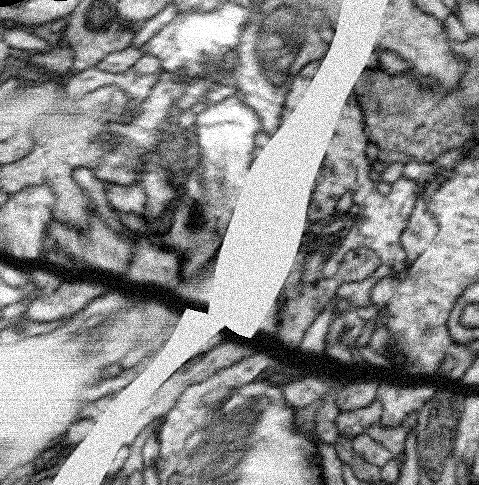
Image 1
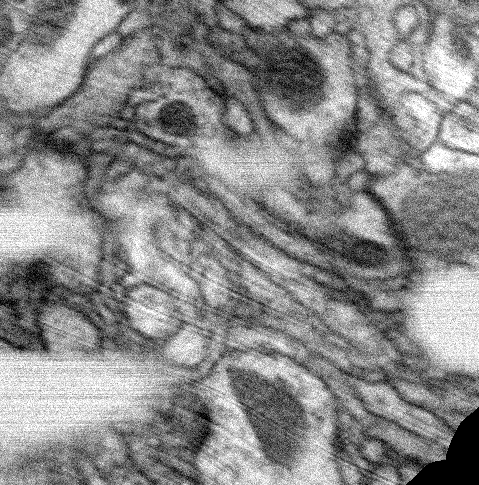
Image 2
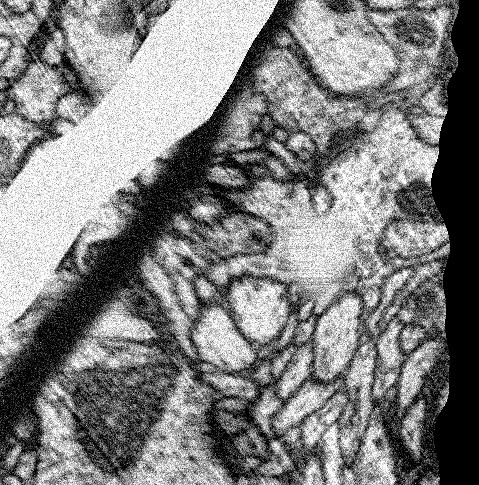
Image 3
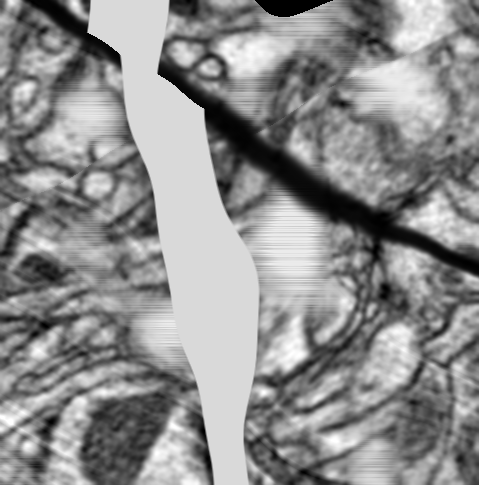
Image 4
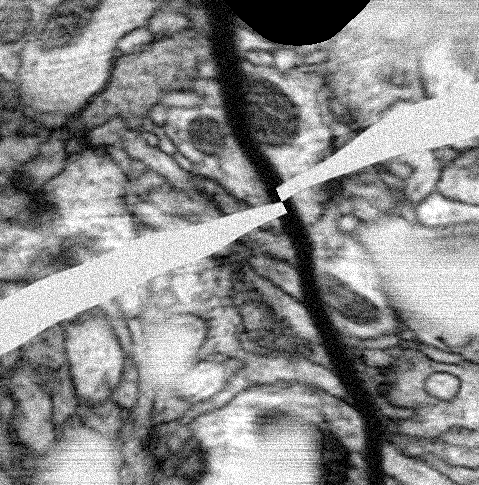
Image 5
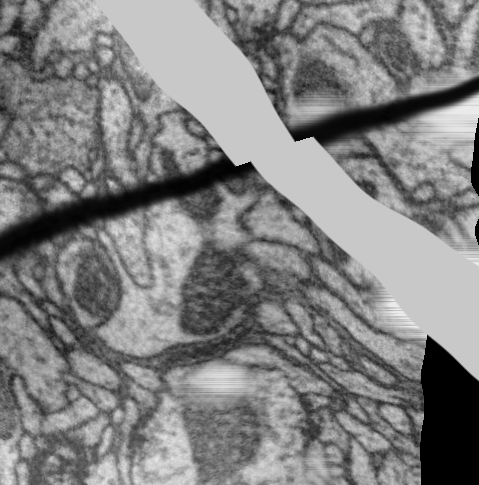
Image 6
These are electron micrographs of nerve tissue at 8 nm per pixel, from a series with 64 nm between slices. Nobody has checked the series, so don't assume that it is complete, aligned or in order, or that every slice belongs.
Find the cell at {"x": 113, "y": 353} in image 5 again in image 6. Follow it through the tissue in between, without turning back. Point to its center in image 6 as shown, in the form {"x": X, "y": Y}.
{"x": 26, "y": 349}

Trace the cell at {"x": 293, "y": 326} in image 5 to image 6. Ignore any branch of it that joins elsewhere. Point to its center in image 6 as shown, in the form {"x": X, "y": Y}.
{"x": 273, "y": 318}

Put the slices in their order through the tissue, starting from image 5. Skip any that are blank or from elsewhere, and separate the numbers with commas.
5, 2, 3, 4, 1, 6

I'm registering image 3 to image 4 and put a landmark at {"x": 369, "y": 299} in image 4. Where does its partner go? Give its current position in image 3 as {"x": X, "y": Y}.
{"x": 300, "y": 299}

